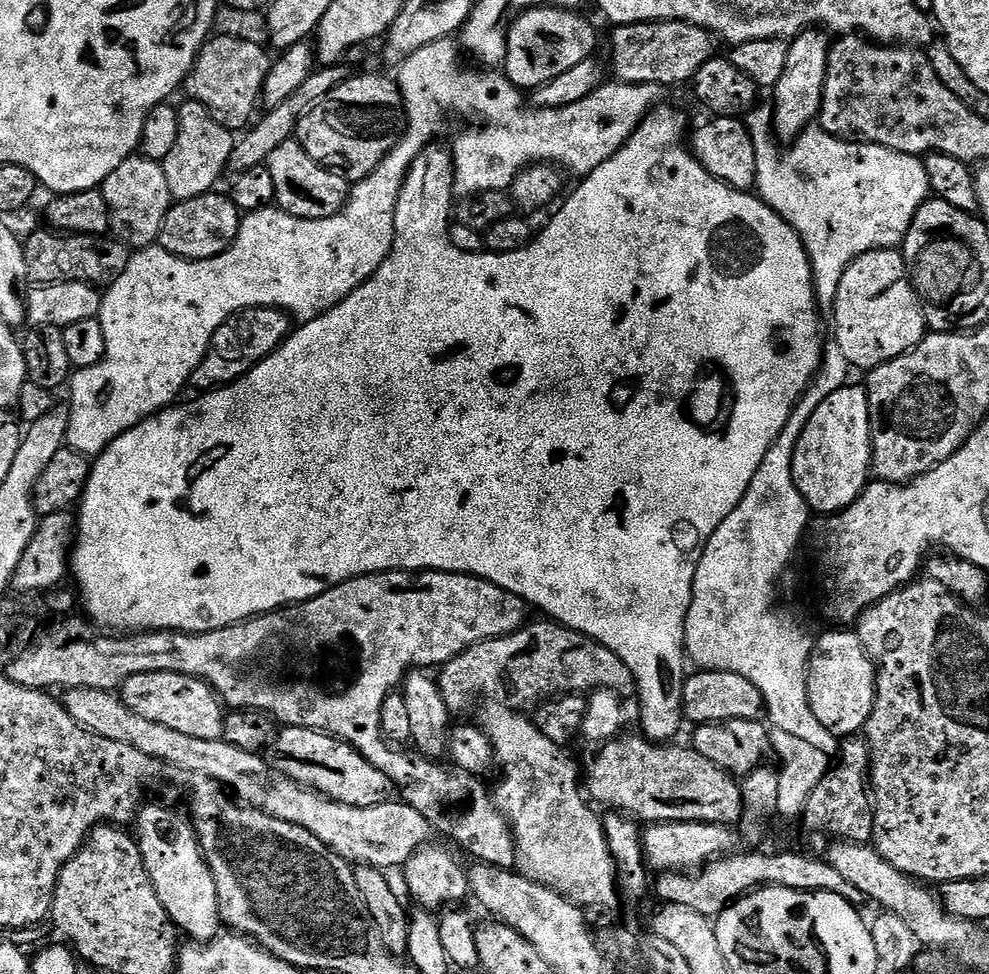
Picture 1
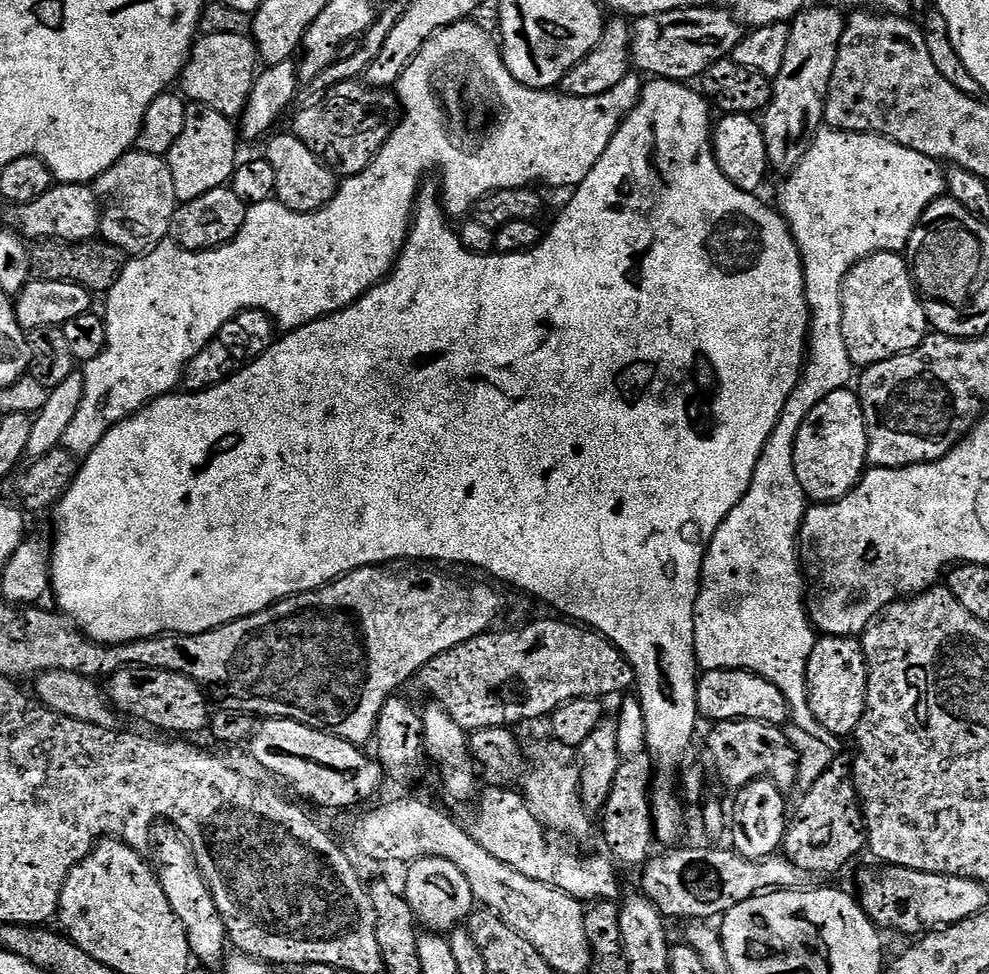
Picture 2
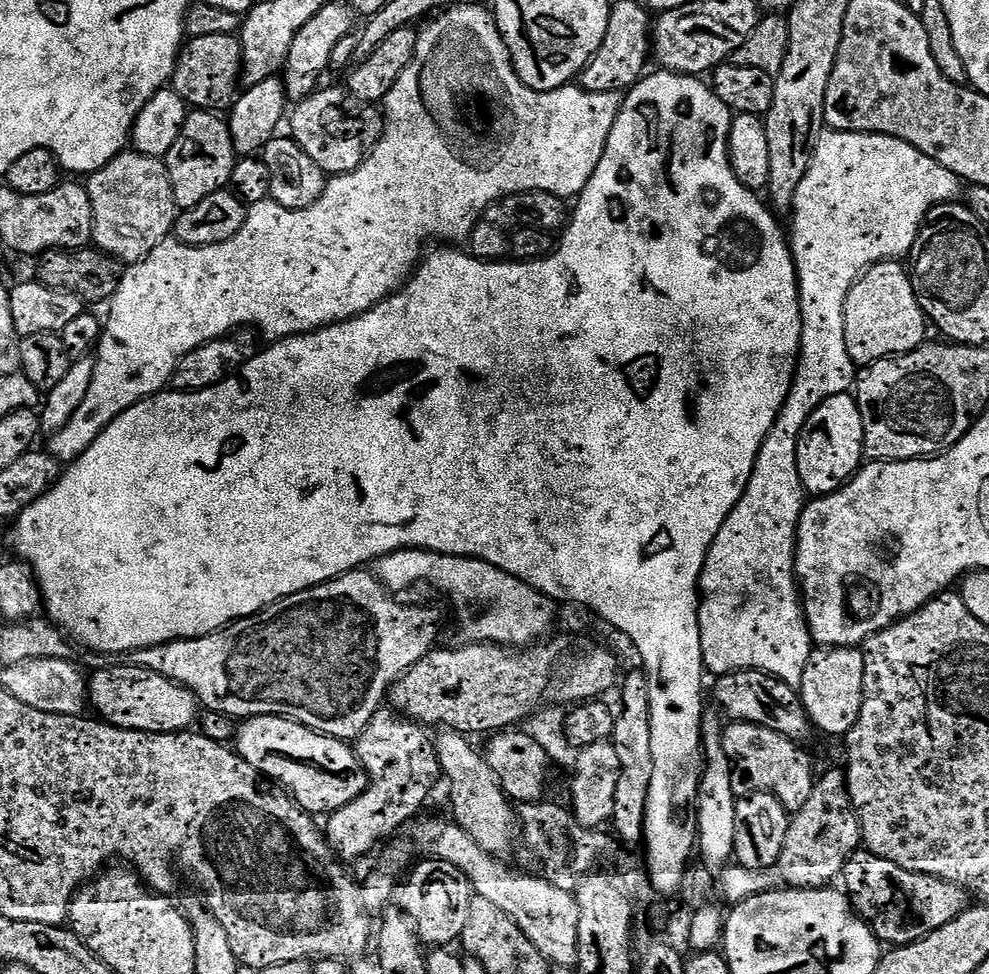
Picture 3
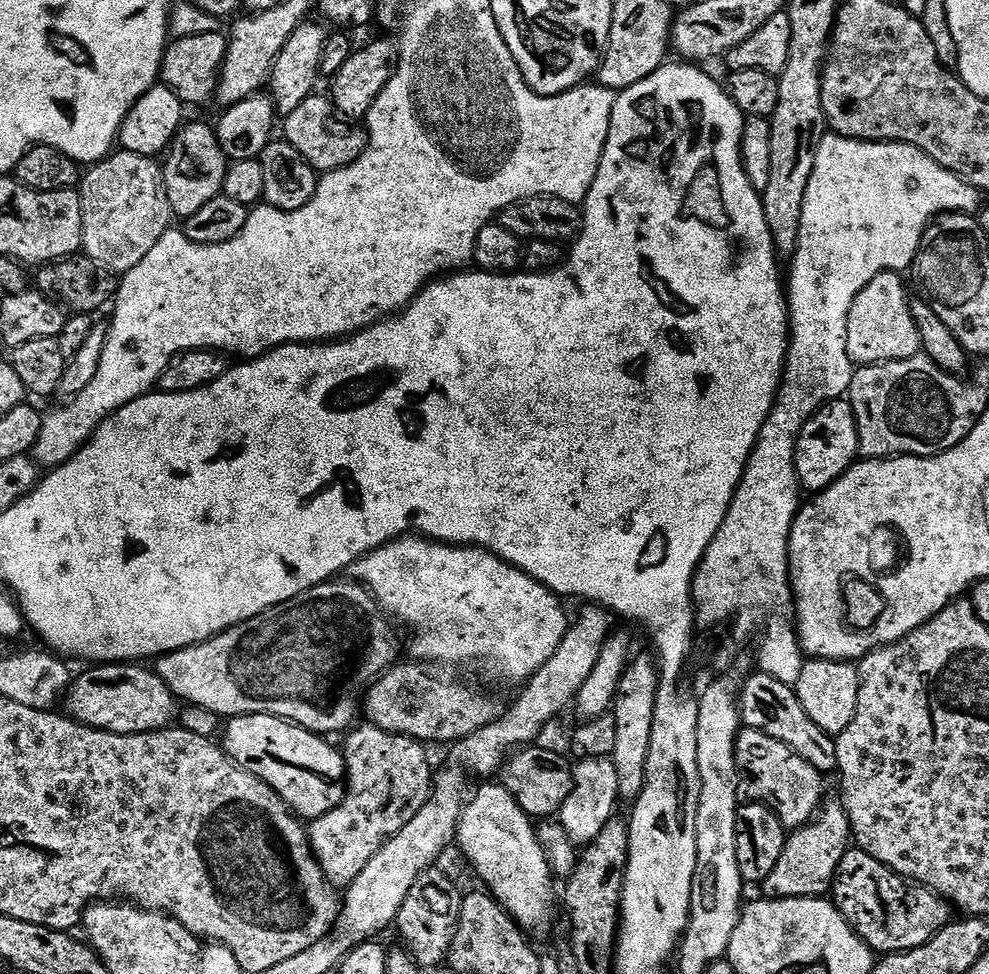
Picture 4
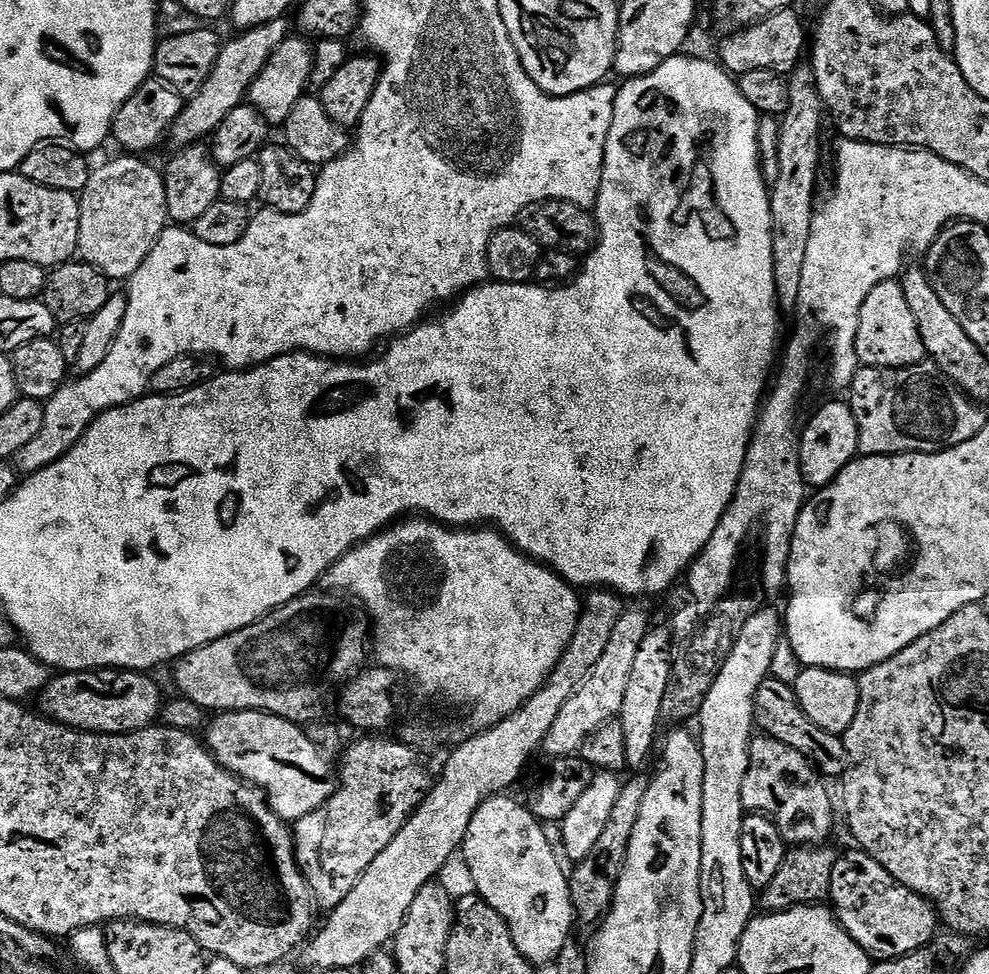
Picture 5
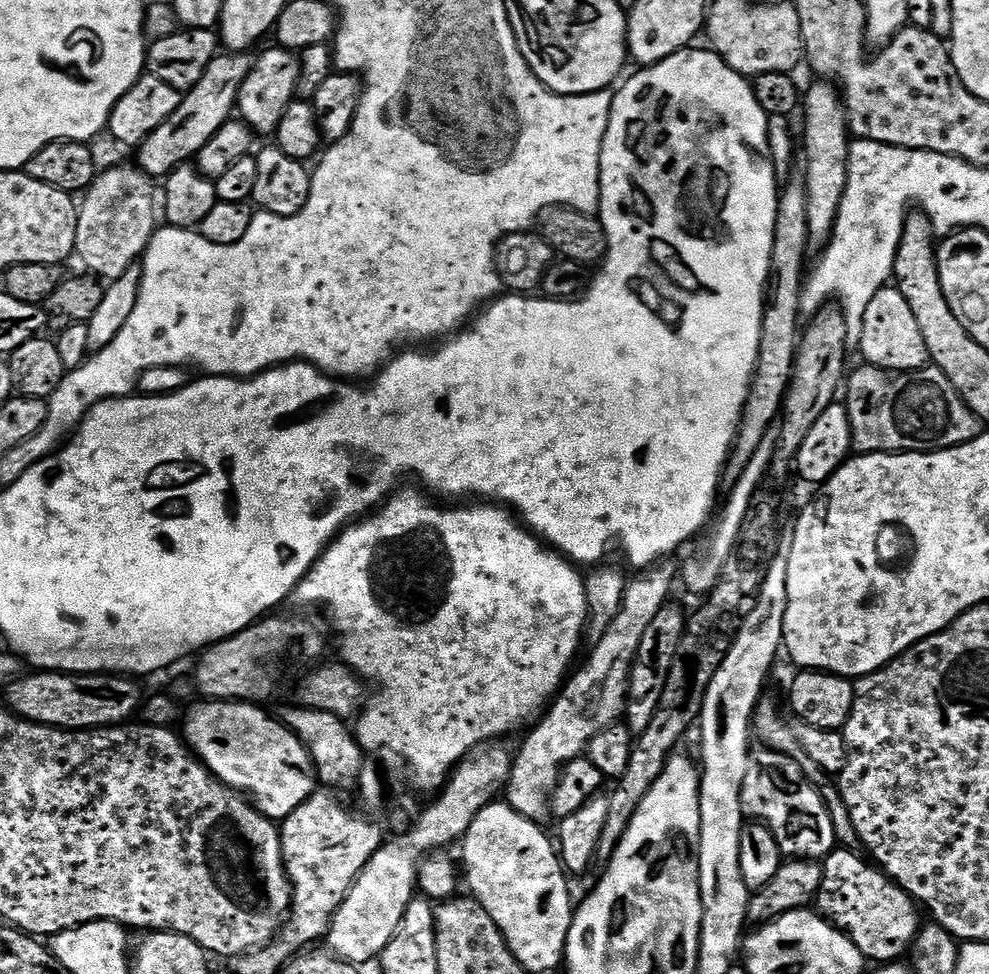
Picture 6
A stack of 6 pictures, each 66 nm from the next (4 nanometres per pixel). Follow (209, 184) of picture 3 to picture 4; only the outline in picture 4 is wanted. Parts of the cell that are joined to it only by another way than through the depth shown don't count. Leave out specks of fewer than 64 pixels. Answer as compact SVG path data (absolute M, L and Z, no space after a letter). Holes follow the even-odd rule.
M185 123L171 145L166 159L168 161L163 161L162 164L164 185L166 198L170 198L173 217L186 218L190 214L198 214L198 210L202 210L206 202L223 193L224 179L230 161L222 150L216 137L216 129L211 123Z

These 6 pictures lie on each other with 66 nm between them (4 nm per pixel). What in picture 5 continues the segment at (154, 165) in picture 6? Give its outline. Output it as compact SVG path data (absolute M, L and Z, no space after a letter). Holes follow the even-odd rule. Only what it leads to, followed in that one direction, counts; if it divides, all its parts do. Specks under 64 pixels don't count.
M287 19L266 22L257 28L245 28L235 33L233 40L223 41L218 62L214 62L214 70L210 70L210 78L198 94L185 103L170 133L170 140L176 146L187 146L207 141L217 126L230 114L230 110L241 107L245 103L248 88L262 74L262 70L270 62L273 54L280 49L282 42L290 35Z

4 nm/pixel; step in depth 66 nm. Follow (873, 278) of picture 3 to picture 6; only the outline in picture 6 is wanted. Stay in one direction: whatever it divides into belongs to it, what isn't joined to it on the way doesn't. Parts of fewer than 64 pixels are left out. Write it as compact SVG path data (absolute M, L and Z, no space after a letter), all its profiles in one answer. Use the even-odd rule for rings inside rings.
M885 286L870 298L870 306L862 313L860 324L860 352L874 368L885 368L891 372L918 372L929 363L926 342L910 302L894 286Z

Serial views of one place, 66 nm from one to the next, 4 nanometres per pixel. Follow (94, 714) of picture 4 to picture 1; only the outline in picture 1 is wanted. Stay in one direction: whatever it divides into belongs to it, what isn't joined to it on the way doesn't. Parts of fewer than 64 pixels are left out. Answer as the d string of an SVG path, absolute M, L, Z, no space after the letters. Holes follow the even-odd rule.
M173 672L134 674L120 685L118 695L122 702L126 702L126 706L130 706L130 710L134 710L134 714L149 722L158 722L158 726L170 726L170 730L178 730L178 734L190 734L190 738L224 739L226 708L220 693L197 676Z

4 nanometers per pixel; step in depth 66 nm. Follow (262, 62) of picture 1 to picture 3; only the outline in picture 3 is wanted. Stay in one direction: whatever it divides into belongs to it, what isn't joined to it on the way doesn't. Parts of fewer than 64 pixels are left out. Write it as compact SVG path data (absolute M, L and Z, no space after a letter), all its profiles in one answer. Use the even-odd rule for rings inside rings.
M209 34L194 37L180 49L170 87L180 95L189 109L219 113L221 110L231 109L242 84L243 66L244 51L235 35Z

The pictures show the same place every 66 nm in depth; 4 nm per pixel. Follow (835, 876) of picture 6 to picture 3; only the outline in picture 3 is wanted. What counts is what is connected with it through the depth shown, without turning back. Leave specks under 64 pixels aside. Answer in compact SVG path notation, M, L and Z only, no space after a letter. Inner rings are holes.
M867 850L856 851L846 862L842 873L842 888L856 915L872 929L877 940L888 946L918 942L926 938L926 934L942 930L942 926L954 922L954 918L958 918L958 914L970 906L970 897L966 890L962 890L962 886L921 872L907 872L902 870L902 866L894 866L894 862L886 862L886 858L878 858Z

